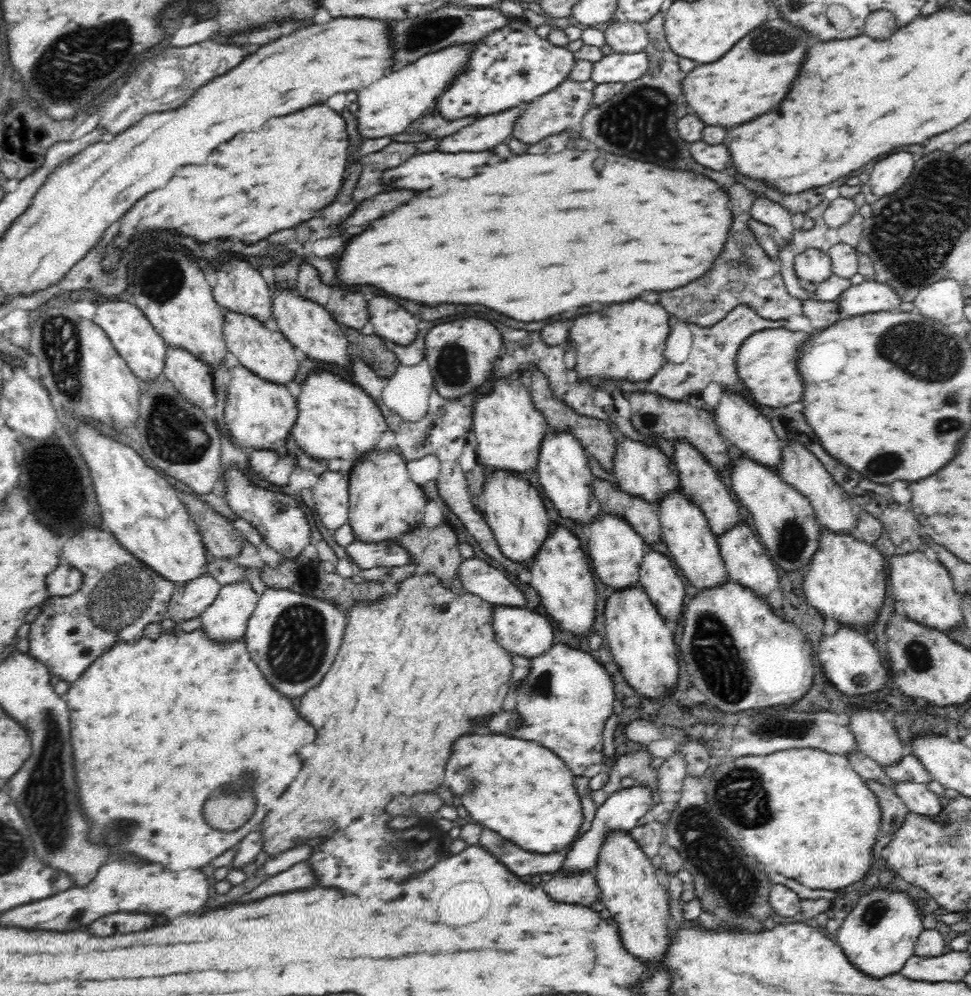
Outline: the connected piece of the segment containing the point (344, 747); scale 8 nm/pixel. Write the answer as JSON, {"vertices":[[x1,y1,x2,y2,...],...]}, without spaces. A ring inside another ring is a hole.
{"vertices":[[425,573,421,576,410,575,407,579,404,579,398,584,398,590,395,594,384,595,380,599,373,601,356,601,348,610,347,623,345,626,345,633,341,642,341,647,337,652,335,661,333,662,330,670,325,674,324,678,316,685,310,692,306,692,306,696,302,698,302,704,298,706,300,708,300,714,302,718,306,718,310,724,314,724,316,728,316,756,310,758,300,776,282,796,280,796,280,806,292,806,290,812,284,810,284,808,276,808,272,810,262,823,258,827,260,832,263,832,263,851,269,854,270,861,273,862,275,854,290,850,292,846,300,844,304,838,310,836,310,832,304,828,304,806,300,806,304,800,306,800,306,786,308,786,308,778,310,778,310,772,312,776,330,776,330,800,332,804,338,800,344,802,344,806,348,804,348,810,346,814,352,816,362,816,362,814,370,814,372,810,380,808,385,810,386,804,394,798,394,796,414,796,417,794,424,794,424,791,436,791,438,787,444,785,445,768,447,760,449,759,452,744,456,738,460,738,462,734,470,732,474,728,474,724,470,724,470,720,474,722,483,721,494,712,502,710,502,702,508,694,508,690,511,688,511,674,512,674,512,653,508,652,498,641,494,638,494,629,492,628,492,614,494,614,494,605,487,603,486,600,480,599,478,595,472,595,470,593,458,594,451,589,444,587,442,581,438,577]]}

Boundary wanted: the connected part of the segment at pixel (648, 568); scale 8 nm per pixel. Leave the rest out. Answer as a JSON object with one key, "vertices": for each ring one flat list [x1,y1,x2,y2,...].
{"vertices":[[647,549,638,582,666,622,676,622,685,608,684,582,672,561,663,553]]}

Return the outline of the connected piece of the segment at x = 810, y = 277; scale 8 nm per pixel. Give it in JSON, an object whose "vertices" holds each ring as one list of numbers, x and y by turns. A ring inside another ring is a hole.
{"vertices":[[809,248,795,255,794,271,802,280,815,284,832,276,832,259,825,249]]}

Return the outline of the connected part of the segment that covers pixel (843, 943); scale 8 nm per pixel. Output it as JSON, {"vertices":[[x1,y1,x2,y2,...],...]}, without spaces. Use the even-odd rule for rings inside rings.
{"vertices":[[874,888,859,898,858,905,836,931,836,943,856,968,875,979,883,979,900,972,906,961,914,955,914,946,922,934,923,913,908,892,889,888]]}

